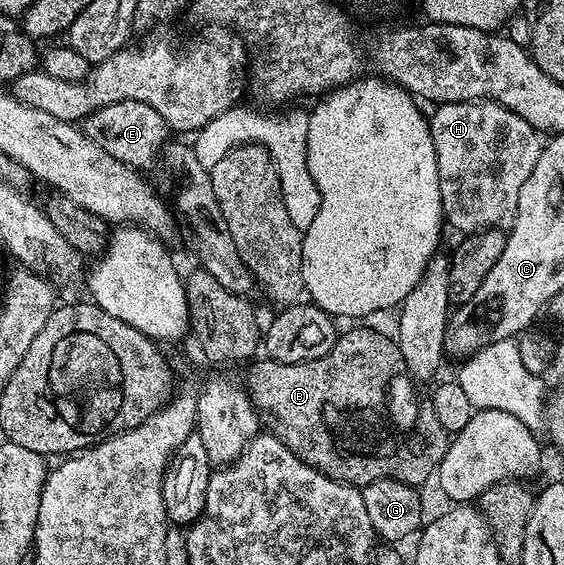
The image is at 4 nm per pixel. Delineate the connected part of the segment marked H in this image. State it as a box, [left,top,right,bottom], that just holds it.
[430,101,543,235]

